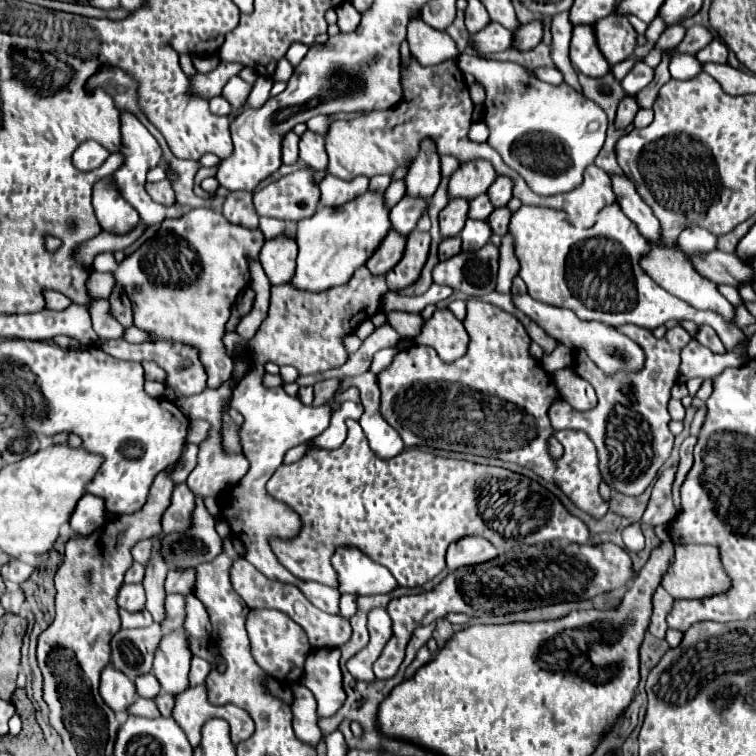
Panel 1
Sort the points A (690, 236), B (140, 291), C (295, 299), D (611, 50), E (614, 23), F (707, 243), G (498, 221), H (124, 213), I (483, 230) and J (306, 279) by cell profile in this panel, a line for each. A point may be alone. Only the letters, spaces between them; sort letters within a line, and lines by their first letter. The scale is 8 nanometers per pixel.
A F
B
C
D E
G
H
I
J

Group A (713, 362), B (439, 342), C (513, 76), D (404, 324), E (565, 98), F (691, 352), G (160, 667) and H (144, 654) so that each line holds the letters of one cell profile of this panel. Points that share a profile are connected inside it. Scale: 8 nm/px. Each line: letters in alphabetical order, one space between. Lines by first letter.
A F
B
C E
D
G
H

